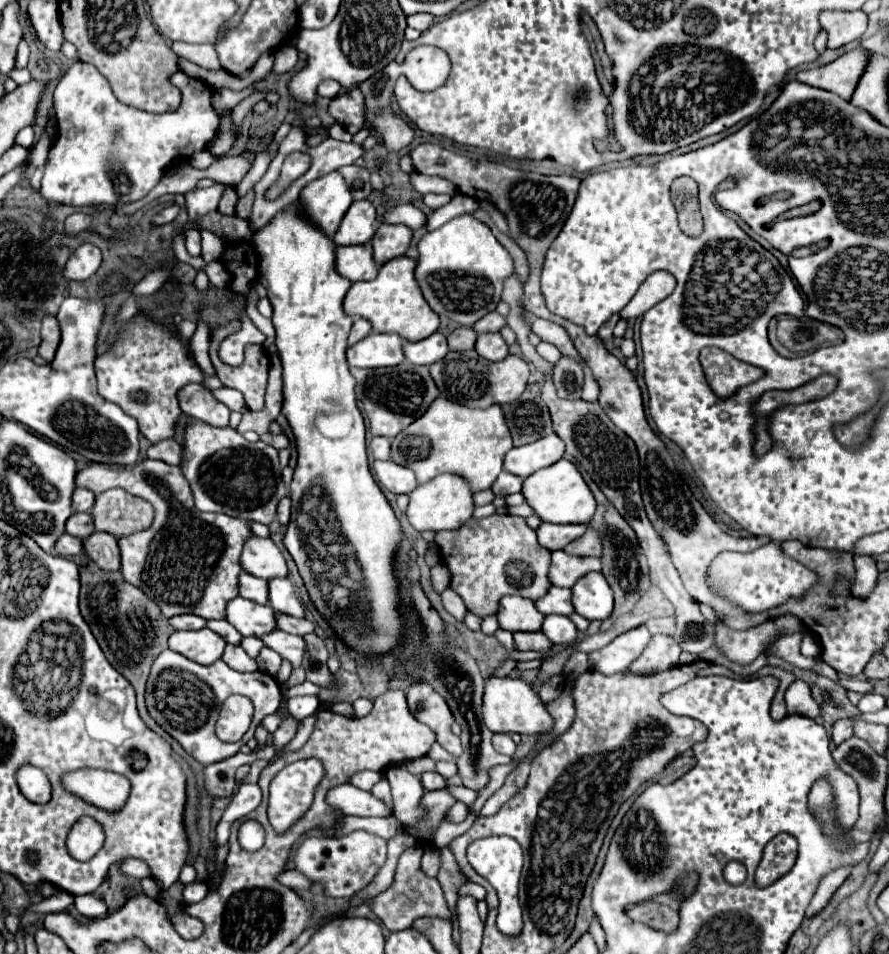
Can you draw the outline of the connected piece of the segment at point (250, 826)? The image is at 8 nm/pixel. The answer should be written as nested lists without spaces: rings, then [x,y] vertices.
[[[244,821],[240,825],[240,833],[238,833],[238,839],[240,839],[240,845],[246,849],[246,851],[258,851],[264,843],[264,829],[258,821]]]

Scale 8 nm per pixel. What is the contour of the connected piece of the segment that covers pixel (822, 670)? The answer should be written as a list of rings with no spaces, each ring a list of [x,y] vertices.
[[[803,628],[800,632],[780,638],[774,643],[768,655],[779,657],[801,669],[808,669],[819,675],[838,680],[837,672],[818,658],[805,657],[800,653],[800,644],[804,634],[808,634],[808,630]]]

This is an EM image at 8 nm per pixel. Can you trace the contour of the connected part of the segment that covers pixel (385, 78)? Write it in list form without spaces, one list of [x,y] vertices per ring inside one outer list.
[[[392,61],[390,65],[386,65],[386,69],[382,69],[374,77],[358,85],[366,97],[368,123],[382,137],[382,141],[386,143],[386,149],[392,153],[406,149],[414,137],[414,131],[406,125],[406,121],[402,121],[392,113],[392,107],[388,101],[394,93],[394,83],[400,73],[402,73],[402,67],[396,61]]]

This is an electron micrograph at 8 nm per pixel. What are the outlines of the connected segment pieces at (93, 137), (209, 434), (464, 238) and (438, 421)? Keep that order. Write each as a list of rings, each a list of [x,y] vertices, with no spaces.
[[[74,63],[66,75],[58,81],[54,89],[54,107],[56,107],[56,143],[48,153],[48,163],[42,175],[42,195],[54,203],[64,205],[92,205],[92,203],[132,203],[144,199],[164,177],[164,173],[180,163],[190,161],[196,151],[208,149],[214,139],[214,131],[220,125],[220,119],[212,107],[212,89],[186,73],[174,73],[172,83],[182,91],[182,103],[176,111],[168,113],[146,113],[142,109],[128,107],[120,103],[110,83],[98,69],[90,63]]]
[[[188,417],[182,471],[188,479],[196,509],[208,513],[226,513],[230,517],[250,519],[270,525],[276,519],[276,505],[288,495],[278,465],[278,451],[264,443],[246,441],[232,427],[212,427],[204,421]]]
[[[460,215],[448,221],[446,225],[442,225],[440,229],[426,233],[418,243],[418,251],[420,257],[416,267],[416,281],[424,293],[424,299],[440,317],[448,317],[450,321],[456,321],[466,327],[472,327],[478,319],[482,319],[486,313],[496,309],[504,281],[514,273],[514,263],[510,253],[496,241],[492,231],[472,215]]]
[[[438,397],[420,419],[394,437],[392,461],[410,467],[416,473],[418,483],[426,483],[426,477],[436,477],[440,473],[462,475],[476,493],[492,487],[502,471],[504,455],[512,447],[512,437],[500,405],[490,405],[488,409],[470,409]]]

